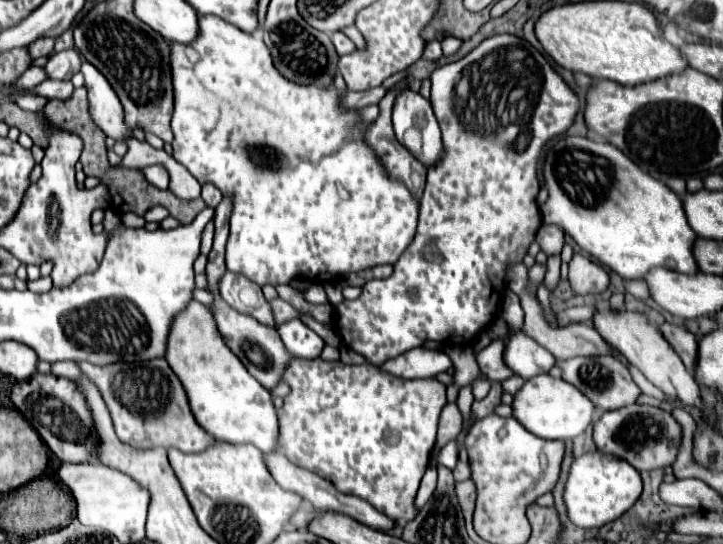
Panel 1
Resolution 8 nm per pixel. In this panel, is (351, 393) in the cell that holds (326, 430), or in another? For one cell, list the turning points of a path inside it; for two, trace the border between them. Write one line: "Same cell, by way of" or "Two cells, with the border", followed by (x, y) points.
Same cell, by way of (319, 427), (336, 409)

